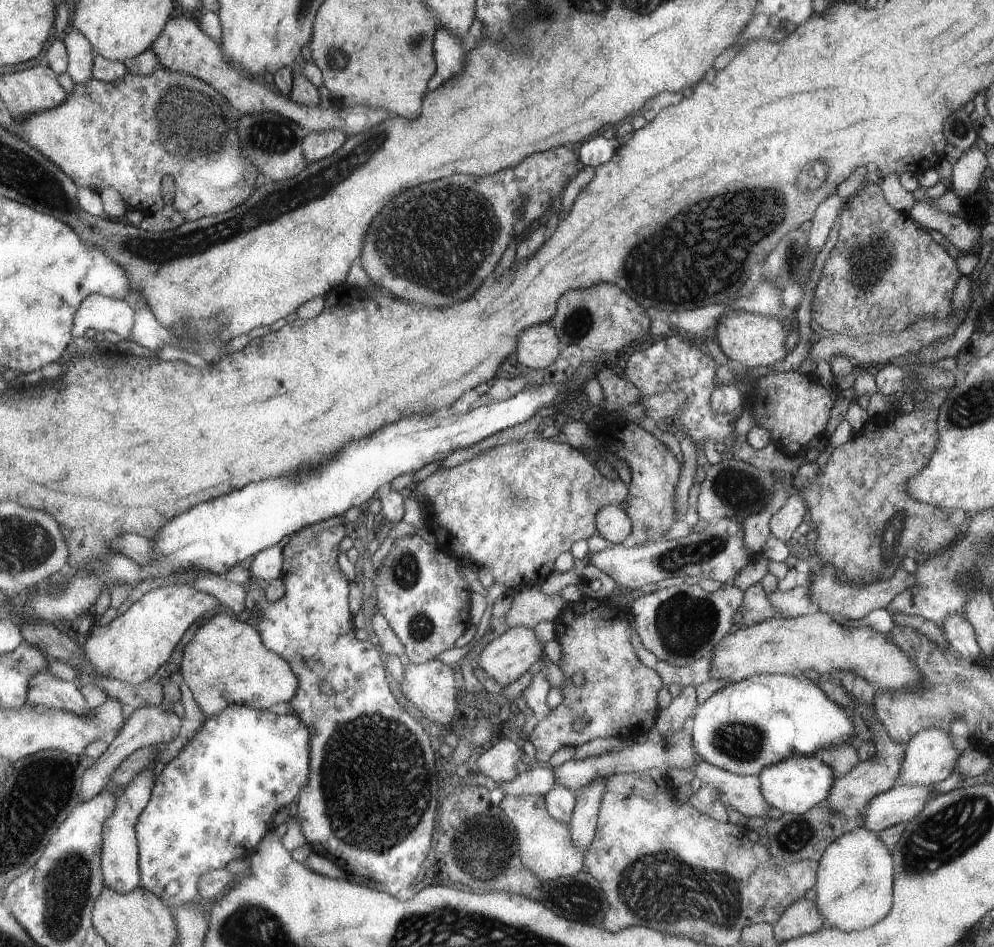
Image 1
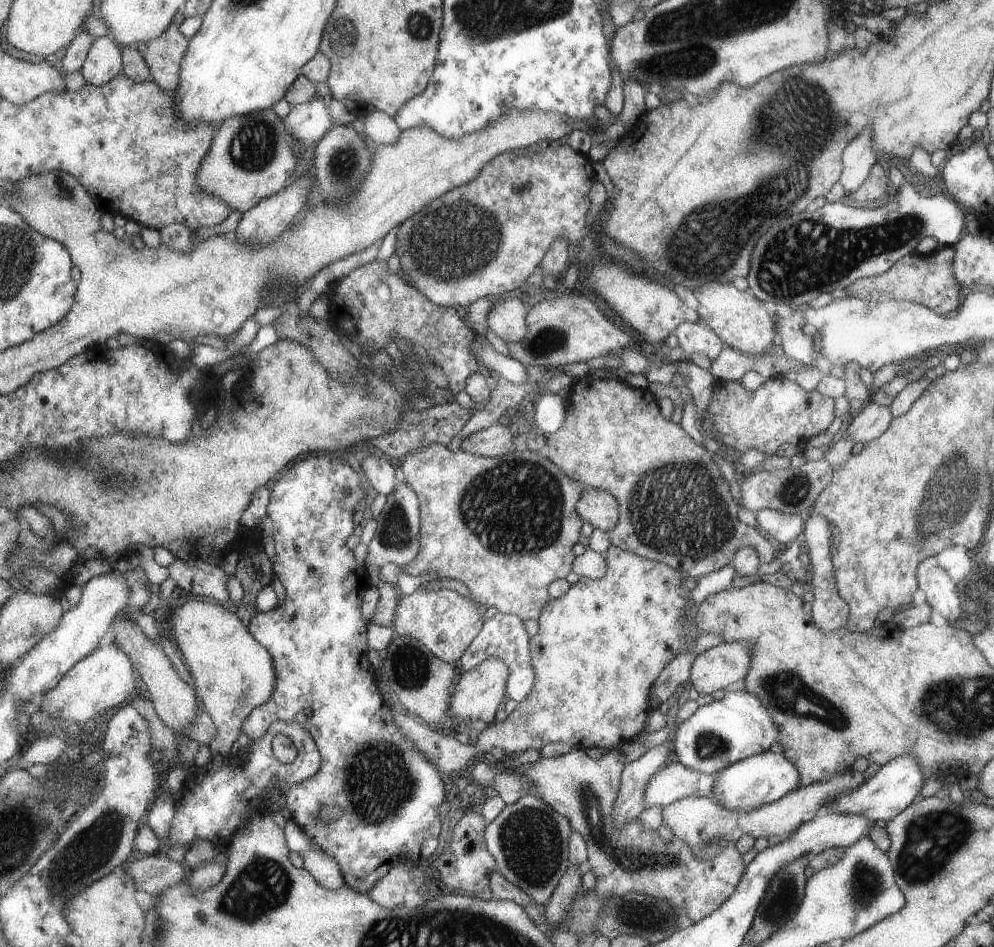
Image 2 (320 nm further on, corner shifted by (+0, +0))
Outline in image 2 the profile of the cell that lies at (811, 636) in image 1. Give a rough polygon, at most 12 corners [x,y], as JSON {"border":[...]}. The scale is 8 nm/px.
{"border":[[750,641],[693,659],[688,685],[711,694],[744,678]]}

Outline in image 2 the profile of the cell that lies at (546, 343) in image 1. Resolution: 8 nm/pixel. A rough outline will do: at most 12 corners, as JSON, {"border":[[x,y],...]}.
{"border":[[499,297],[487,316],[488,329],[504,343],[521,340],[525,306]]}

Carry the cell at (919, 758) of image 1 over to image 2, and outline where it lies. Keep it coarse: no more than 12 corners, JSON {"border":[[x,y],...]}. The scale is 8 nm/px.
{"border":[[895,757],[820,813],[886,823],[908,808],[924,779],[914,758]]}

